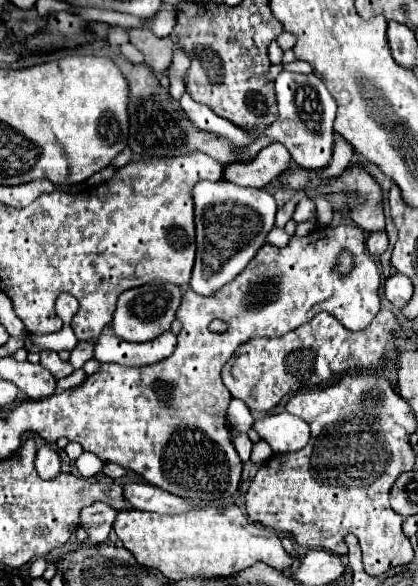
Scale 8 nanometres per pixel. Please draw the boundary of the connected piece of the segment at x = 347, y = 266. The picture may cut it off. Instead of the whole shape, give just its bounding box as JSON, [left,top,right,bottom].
[335,250,353,274]

